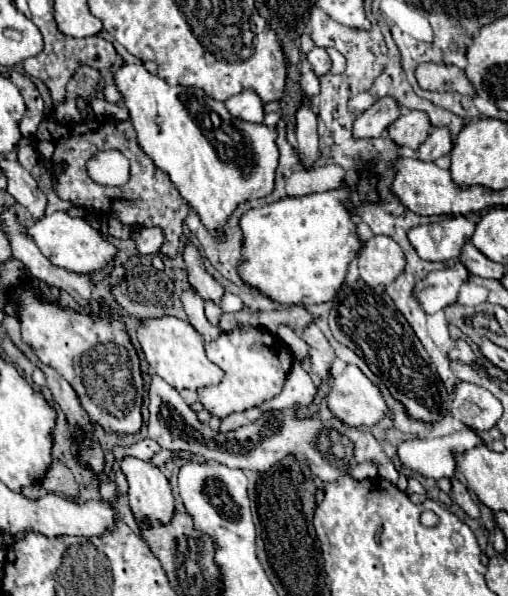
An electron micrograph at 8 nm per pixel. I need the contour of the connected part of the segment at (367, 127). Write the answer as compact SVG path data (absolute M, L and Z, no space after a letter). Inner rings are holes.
M385 97L381 101L375 101L363 115L355 119L353 137L355 139L379 137L399 115L401 109L397 109L397 103L393 99Z

